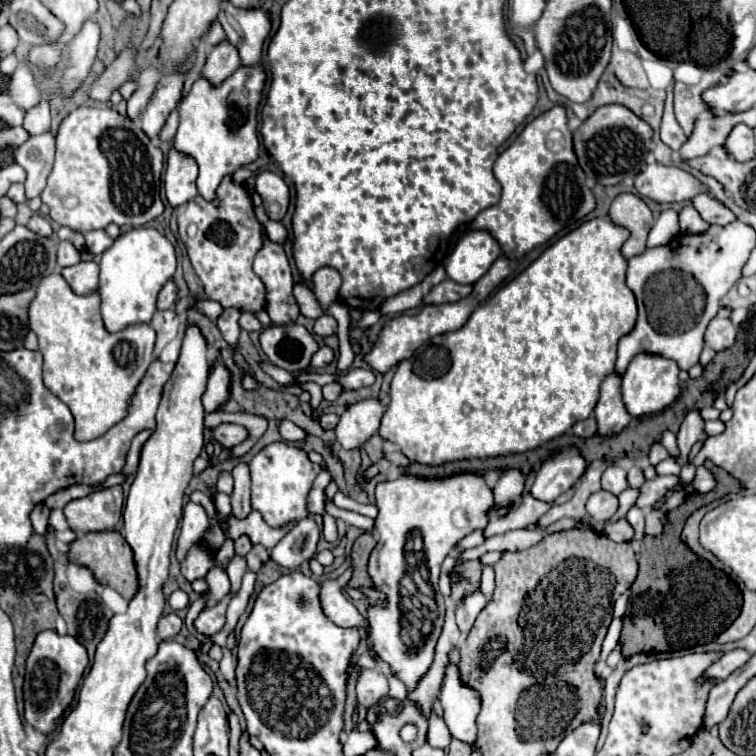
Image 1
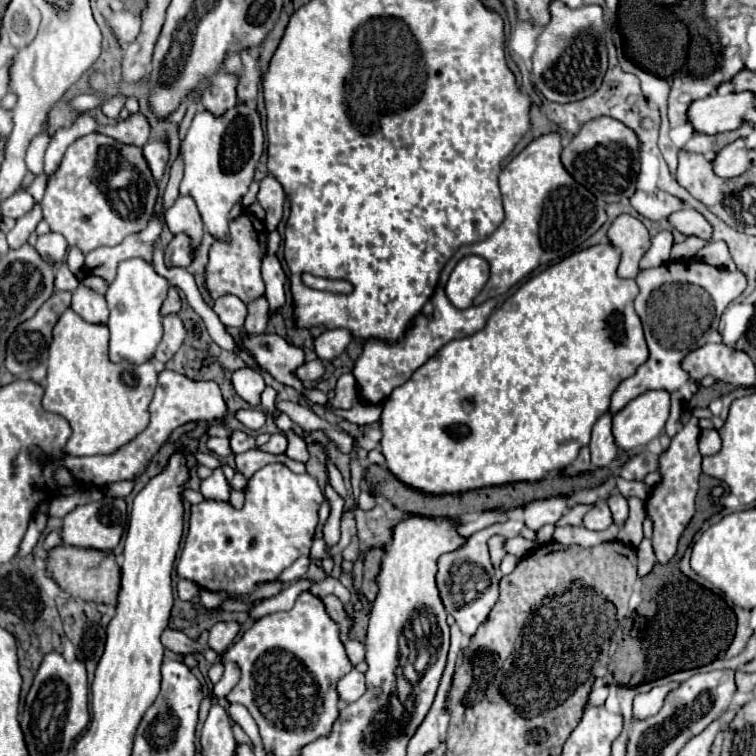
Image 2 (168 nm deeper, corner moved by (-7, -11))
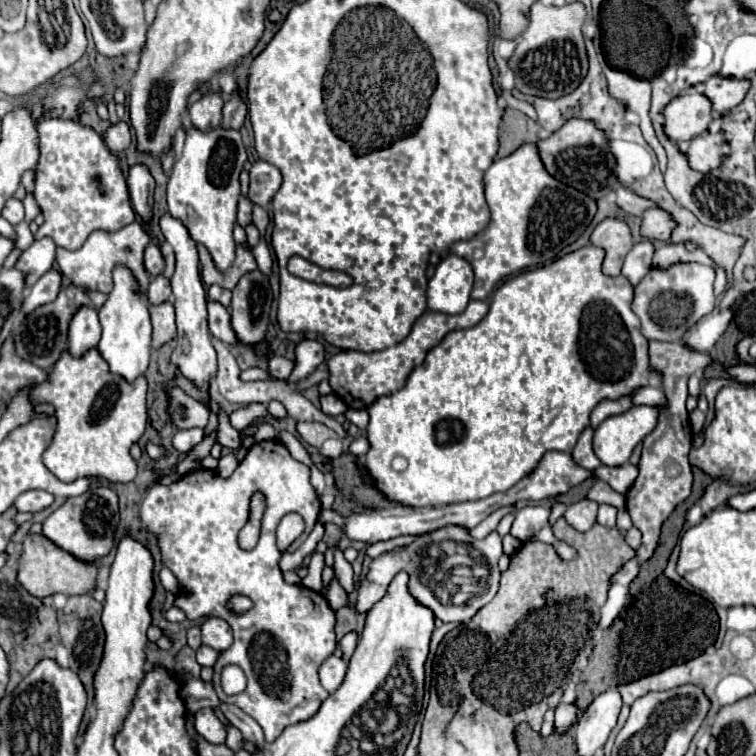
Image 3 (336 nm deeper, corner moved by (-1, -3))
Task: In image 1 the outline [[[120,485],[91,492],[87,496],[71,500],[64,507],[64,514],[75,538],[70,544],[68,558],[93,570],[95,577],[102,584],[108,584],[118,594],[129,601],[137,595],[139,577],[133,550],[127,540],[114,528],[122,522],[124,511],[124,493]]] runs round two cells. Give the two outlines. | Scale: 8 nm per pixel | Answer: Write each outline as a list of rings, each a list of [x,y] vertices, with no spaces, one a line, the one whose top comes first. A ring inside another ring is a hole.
[[[121,487],[94,491],[65,505],[64,514],[75,536],[113,530],[122,522],[125,498]]]
[[[108,530],[101,532],[90,532],[84,535],[75,536],[70,544],[68,553],[70,561],[87,566],[93,570],[95,577],[102,584],[108,584],[115,589],[118,594],[129,601],[137,595],[139,590],[139,577],[133,550],[127,540],[122,536],[122,532]]]

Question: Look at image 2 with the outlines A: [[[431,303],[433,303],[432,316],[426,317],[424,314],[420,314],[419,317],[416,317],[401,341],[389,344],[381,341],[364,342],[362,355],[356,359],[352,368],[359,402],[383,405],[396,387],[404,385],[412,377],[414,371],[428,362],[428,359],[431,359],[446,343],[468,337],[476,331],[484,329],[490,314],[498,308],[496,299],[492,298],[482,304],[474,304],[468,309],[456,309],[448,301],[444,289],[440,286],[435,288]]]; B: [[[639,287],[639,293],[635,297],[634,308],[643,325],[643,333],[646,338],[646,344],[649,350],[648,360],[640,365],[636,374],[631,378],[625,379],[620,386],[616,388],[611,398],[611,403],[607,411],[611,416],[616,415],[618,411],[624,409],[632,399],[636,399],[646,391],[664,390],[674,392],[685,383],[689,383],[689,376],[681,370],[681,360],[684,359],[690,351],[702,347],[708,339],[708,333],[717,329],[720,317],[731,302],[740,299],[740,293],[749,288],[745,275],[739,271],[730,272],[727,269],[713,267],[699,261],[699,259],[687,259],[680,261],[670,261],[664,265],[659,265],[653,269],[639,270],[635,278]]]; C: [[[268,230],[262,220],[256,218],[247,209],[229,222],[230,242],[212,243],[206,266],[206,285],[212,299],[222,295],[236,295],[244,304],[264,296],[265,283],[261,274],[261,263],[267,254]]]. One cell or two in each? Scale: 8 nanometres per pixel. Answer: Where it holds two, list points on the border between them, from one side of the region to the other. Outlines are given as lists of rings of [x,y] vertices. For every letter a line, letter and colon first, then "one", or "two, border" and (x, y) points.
A: one
B: one
C: one

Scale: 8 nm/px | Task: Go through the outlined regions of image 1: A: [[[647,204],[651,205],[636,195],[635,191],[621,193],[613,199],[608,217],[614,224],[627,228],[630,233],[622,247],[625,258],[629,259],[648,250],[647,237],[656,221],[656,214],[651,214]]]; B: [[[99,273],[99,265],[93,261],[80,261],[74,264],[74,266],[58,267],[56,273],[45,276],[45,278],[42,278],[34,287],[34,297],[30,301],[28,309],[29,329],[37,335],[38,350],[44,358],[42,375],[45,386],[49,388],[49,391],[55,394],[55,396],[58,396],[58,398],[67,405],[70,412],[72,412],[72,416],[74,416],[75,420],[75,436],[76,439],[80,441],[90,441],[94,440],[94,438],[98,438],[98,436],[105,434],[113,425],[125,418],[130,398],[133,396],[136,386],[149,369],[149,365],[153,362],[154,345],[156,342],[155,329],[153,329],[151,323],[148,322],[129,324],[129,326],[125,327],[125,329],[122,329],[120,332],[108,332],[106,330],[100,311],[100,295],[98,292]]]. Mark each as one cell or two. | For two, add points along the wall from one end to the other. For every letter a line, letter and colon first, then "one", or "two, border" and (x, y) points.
A: one
B: two, border (56, 272), (77, 294), (87, 293), (93, 289), (97, 290)

